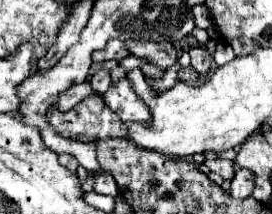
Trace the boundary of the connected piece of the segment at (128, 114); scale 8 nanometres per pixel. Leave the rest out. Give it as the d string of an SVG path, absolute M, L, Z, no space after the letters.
M124 78L110 86L110 90L102 96L104 102L112 112L120 116L122 122L140 122L140 124L152 124L150 108L144 104L142 98L132 90L132 84Z

